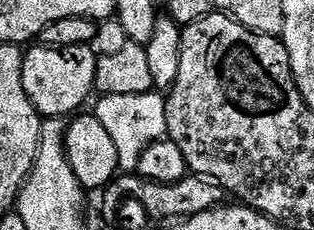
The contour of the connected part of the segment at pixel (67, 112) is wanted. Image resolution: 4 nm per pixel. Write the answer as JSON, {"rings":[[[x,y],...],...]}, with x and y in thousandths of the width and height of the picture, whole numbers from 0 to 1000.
{"rings":[[[102,196],[76,222],[70,265],[70,387],[83,387],[83,422],[108,457],[108,474],[134,509],[185,517],[194,509],[229,509],[258,478],[255,465],[280,426],[296,426],[306,396],[306,261],[309,226],[293,226],[290,200],[264,204],[159,204],[150,196]]]}

